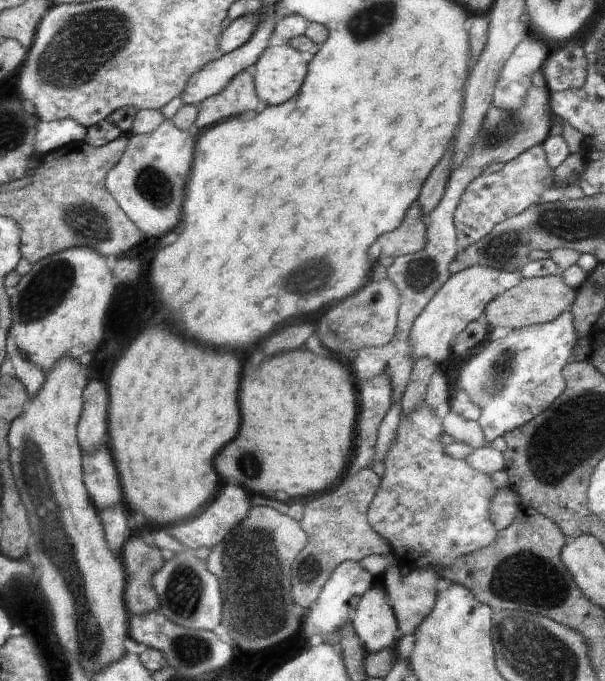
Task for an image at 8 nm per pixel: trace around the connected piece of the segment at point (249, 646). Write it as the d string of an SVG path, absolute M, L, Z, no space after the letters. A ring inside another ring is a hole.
M250 508L248 516L236 524L222 542L211 549L205 560L208 570L217 576L222 593L222 626L226 626L228 634L234 638L233 648L240 650L266 650L284 640L288 640L298 628L302 627L302 613L296 602L292 600L292 583L290 582L292 564L299 552L306 546L308 535L299 521L280 514L274 508Z

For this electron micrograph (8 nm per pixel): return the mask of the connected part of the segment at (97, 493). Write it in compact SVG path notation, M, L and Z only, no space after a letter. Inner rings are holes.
M106 448L83 454L83 481L90 500L98 510L106 510L120 502L120 482L114 462Z

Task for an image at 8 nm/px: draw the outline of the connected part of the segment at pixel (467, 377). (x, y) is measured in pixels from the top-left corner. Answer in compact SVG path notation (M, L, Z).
M568 309L550 322L517 328L508 332L503 338L492 340L483 346L482 352L474 354L462 366L457 387L470 398L470 402L474 402L480 408L480 416L476 422L484 434L484 447L490 447L491 442L496 438L503 437L507 432L520 428L523 424L530 422L532 418L536 418L566 390L562 370L570 362L578 339L574 314L572 314L572 310Z

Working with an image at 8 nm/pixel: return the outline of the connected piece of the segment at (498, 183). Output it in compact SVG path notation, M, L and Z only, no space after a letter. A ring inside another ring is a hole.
M536 144L504 163L498 172L478 175L463 190L460 202L454 211L454 224L457 232L457 243L467 247L492 232L499 222L512 218L528 207L540 203L545 190L556 181L554 168L546 162L543 144Z

